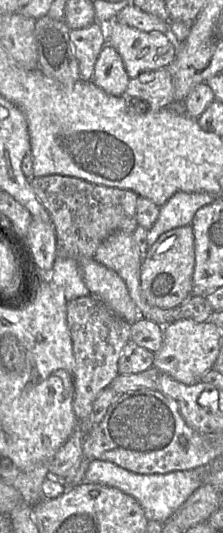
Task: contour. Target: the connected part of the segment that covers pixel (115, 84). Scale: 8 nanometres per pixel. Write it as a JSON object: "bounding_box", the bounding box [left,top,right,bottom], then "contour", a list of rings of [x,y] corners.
{"bounding_box":[91,44,130,96],"contour":[[[106,44],[101,50],[91,81],[107,94],[121,96],[125,93],[130,78],[122,58],[111,45]]]}

